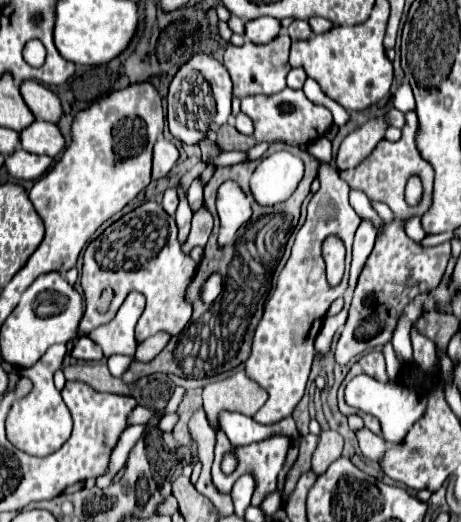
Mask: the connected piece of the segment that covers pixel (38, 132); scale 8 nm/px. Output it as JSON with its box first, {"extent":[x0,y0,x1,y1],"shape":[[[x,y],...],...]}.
{"extent":[20,120,66,158],"shape":[[[38,120],[38,122],[30,124],[28,128],[24,128],[20,134],[20,142],[26,152],[48,154],[52,158],[58,156],[66,146],[66,140],[64,140],[60,128],[56,124],[44,122],[44,120]]]}

